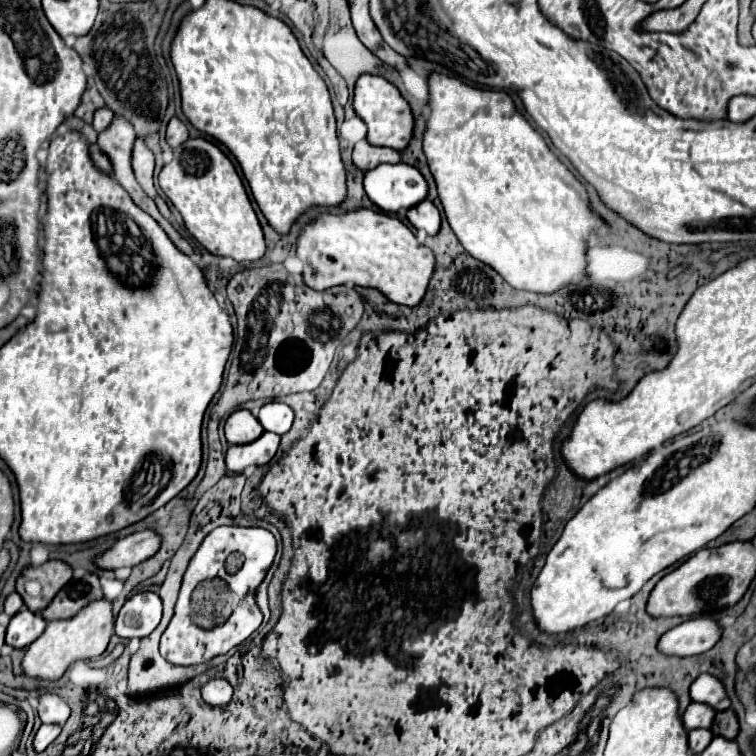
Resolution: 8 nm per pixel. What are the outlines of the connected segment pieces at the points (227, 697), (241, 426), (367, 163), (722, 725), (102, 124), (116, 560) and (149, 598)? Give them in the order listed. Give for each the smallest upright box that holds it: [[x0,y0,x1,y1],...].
[[202,678,232,708],[224,410,264,444],[352,140,400,172],[712,708,738,740],[94,106,112,132],[96,530,162,570],[116,592,162,638]]

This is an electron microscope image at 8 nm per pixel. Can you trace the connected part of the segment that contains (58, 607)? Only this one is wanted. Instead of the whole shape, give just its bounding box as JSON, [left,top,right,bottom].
[40,572,104,620]

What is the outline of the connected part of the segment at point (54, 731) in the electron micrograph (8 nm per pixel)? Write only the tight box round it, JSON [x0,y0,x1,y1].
[34,724,60,752]

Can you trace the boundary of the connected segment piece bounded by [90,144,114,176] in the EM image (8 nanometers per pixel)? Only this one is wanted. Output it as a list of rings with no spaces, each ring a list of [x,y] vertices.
[[[90,144],[90,158],[92,158],[94,166],[96,166],[100,172],[104,172],[104,174],[108,174],[108,176],[114,176],[114,166],[110,164],[110,158],[108,158],[104,152],[100,152],[100,150],[96,148],[96,144]]]

